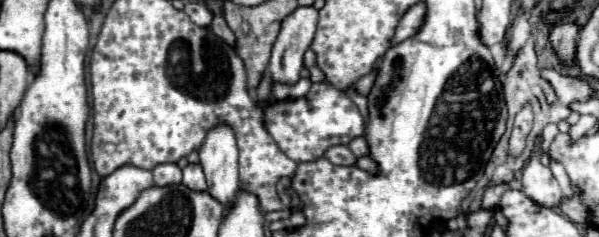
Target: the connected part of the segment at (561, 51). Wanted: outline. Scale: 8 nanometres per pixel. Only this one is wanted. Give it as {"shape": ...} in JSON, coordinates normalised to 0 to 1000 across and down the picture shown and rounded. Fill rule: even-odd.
{"shape":[[[948,97],[948,105],[932,105],[922,122],[918,139],[918,173],[925,190],[928,232],[942,257],[942,266],[955,266],[958,215],[962,215],[962,181],[965,181],[965,114]]]}

